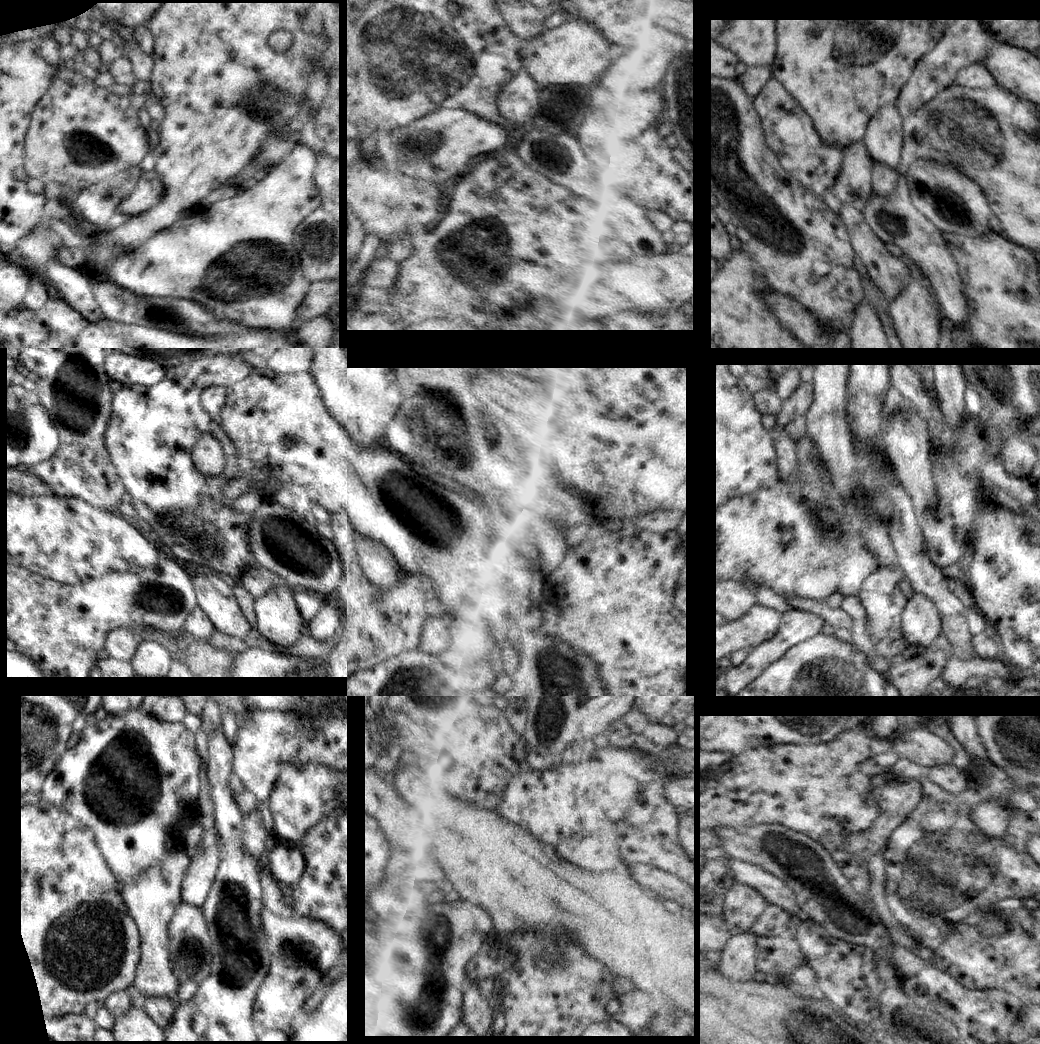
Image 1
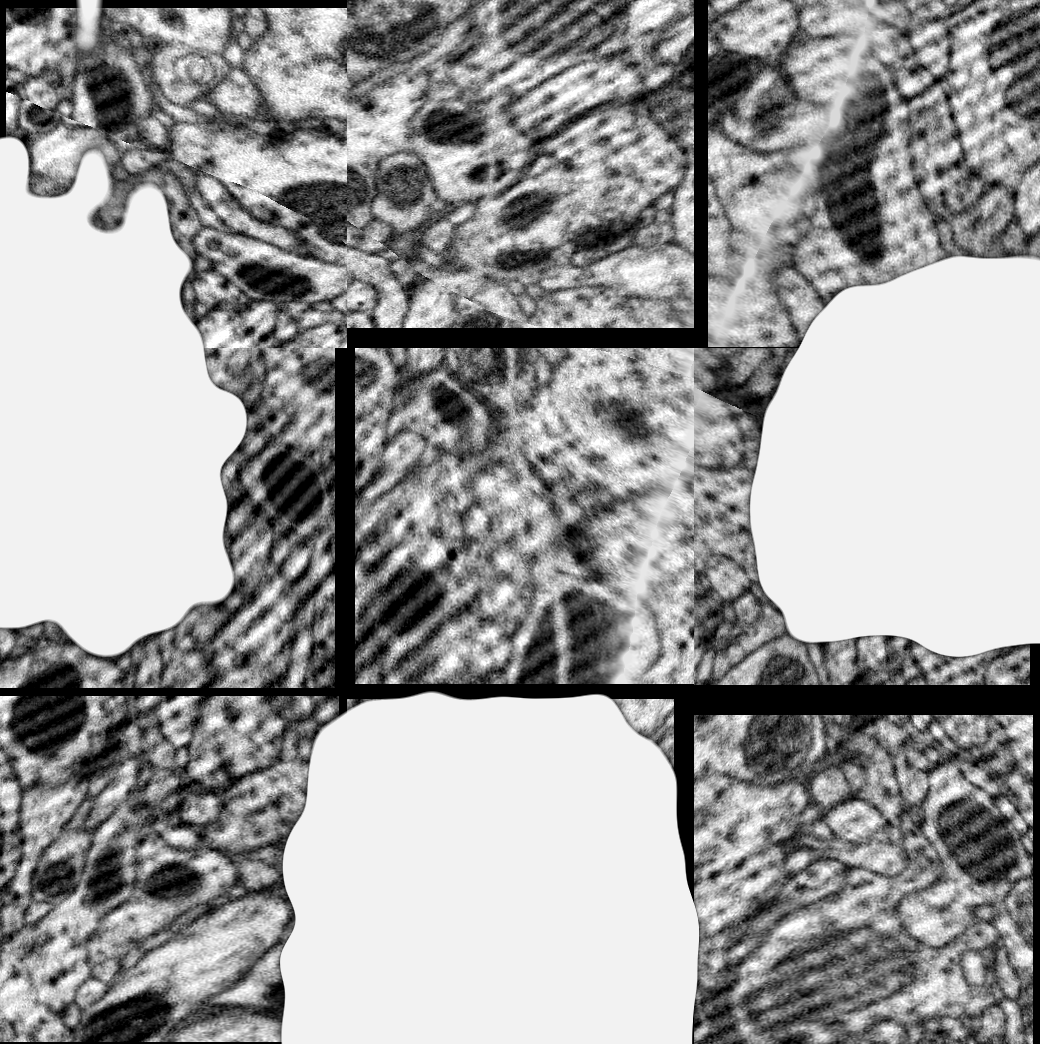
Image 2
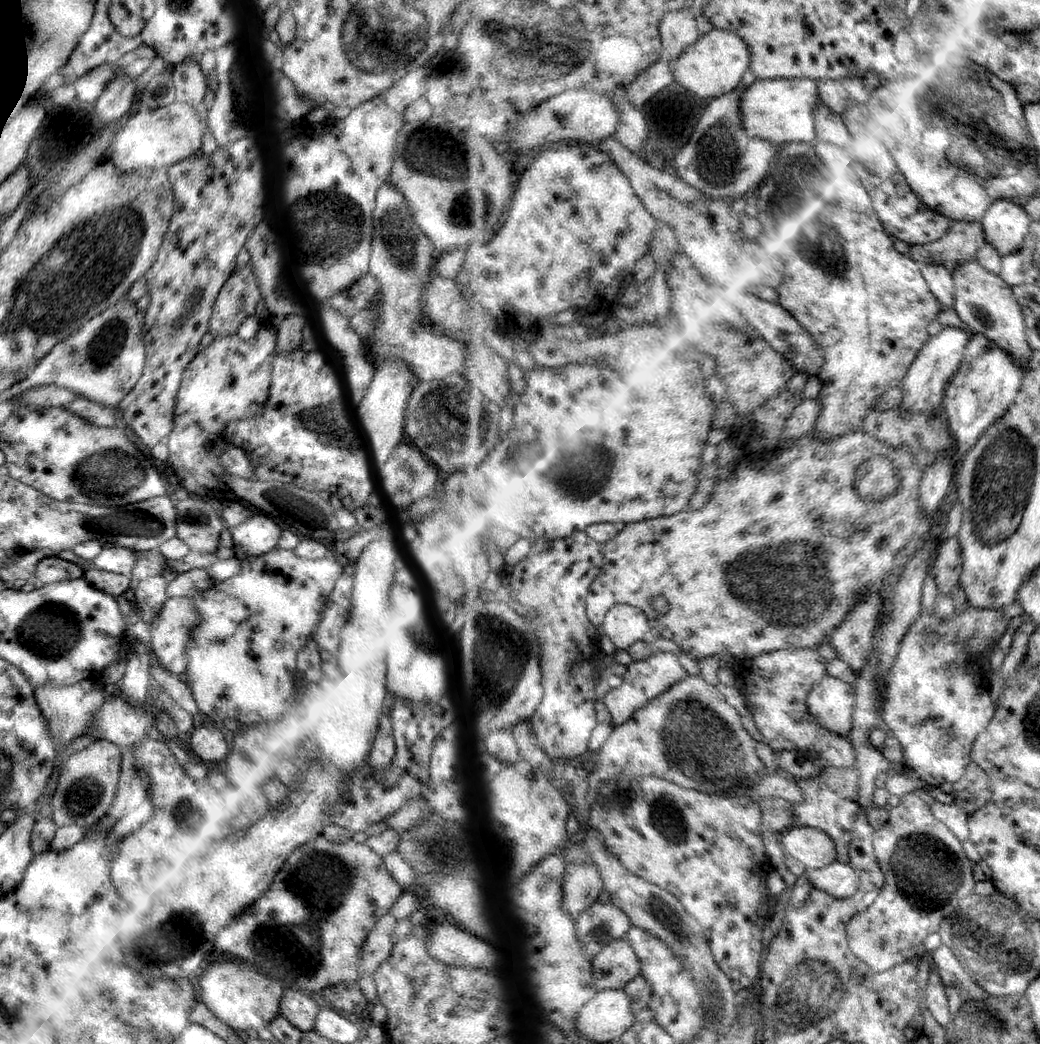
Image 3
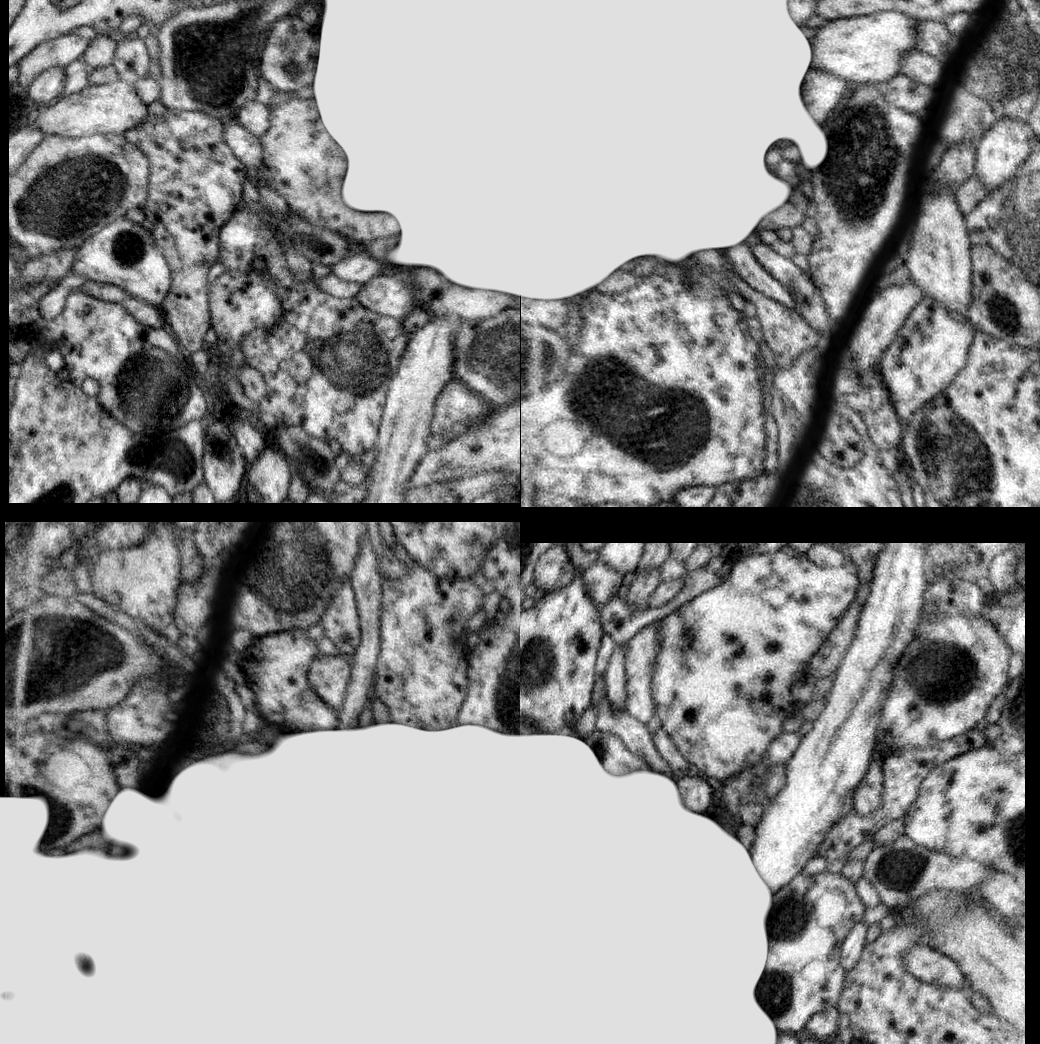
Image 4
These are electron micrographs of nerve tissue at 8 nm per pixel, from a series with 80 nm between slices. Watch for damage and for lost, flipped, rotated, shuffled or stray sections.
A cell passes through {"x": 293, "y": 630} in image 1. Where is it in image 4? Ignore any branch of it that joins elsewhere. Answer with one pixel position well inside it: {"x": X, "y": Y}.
{"x": 271, "y": 478}

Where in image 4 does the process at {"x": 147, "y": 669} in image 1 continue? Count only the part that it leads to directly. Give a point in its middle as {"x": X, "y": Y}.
{"x": 622, "y": 550}

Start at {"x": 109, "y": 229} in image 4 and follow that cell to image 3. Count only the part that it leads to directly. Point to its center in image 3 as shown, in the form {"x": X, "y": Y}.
{"x": 101, "y": 358}

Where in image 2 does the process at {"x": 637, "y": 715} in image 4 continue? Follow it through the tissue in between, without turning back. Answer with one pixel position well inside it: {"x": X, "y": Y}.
{"x": 184, "y": 678}

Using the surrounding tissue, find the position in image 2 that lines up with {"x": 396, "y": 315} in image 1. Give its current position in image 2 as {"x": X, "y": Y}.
{"x": 432, "y": 269}

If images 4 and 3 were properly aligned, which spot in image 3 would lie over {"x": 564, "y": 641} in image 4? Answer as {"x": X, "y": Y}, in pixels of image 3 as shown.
{"x": 78, "y": 612}

